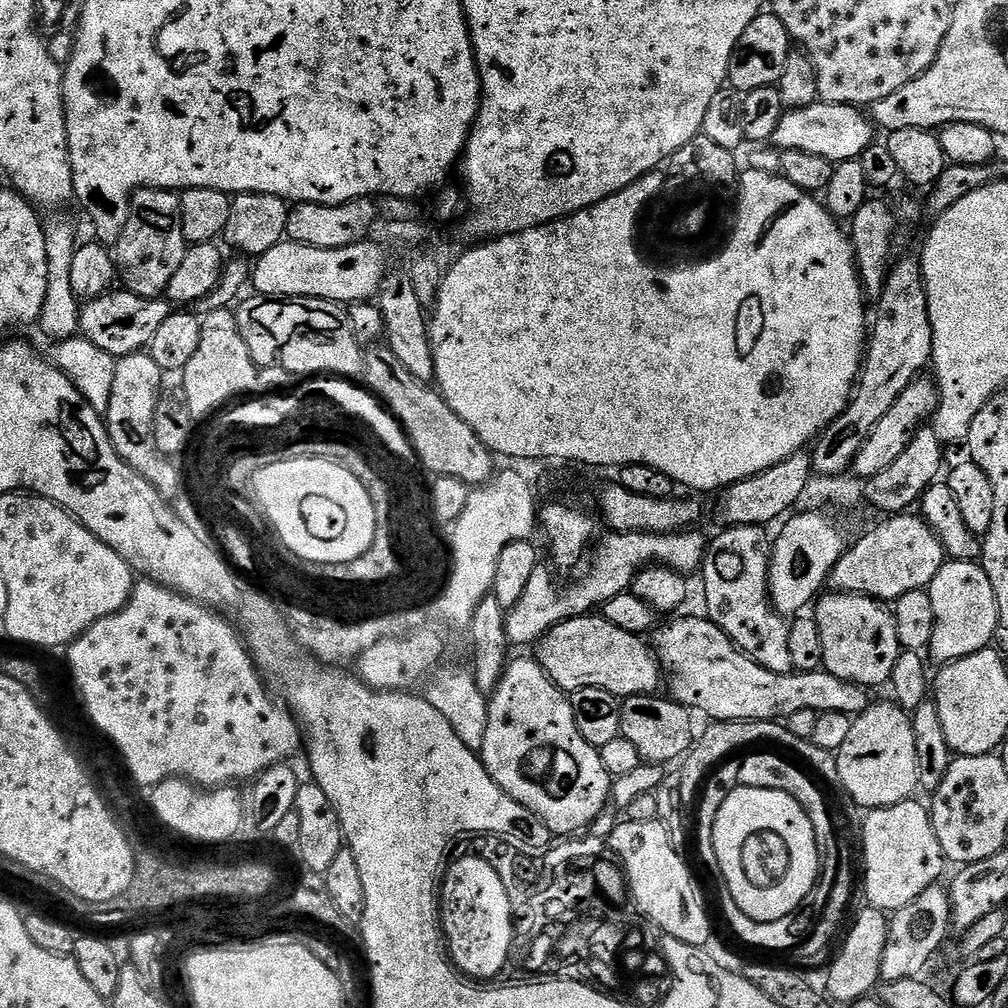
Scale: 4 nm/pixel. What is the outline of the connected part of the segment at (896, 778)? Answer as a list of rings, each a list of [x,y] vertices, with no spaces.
[[[896,702],[890,704],[869,703],[868,709],[853,719],[850,735],[842,742],[840,751],[835,753],[840,777],[839,787],[848,791],[848,796],[863,810],[894,806],[903,800],[911,800],[920,788],[918,778],[918,750],[914,750],[912,717]]]

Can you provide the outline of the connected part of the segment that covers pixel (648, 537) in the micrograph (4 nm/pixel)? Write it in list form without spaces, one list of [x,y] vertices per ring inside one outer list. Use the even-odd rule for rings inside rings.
[[[696,530],[679,532],[612,532],[604,541],[601,539],[591,553],[592,565],[588,573],[577,584],[568,584],[559,588],[552,577],[551,567],[537,566],[522,598],[507,613],[509,645],[531,644],[539,642],[556,624],[575,616],[586,616],[595,606],[610,602],[618,594],[631,589],[634,578],[645,568],[653,565],[672,568],[681,574],[699,573],[704,562],[706,540]]]

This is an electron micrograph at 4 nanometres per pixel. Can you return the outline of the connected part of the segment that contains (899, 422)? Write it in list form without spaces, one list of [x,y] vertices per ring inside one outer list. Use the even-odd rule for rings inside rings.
[[[924,379],[912,380],[910,386],[906,386],[906,390],[902,390],[902,398],[898,398],[898,402],[894,402],[894,406],[890,406],[890,410],[886,410],[882,422],[878,422],[878,426],[874,426],[870,438],[856,455],[856,460],[851,466],[853,473],[857,472],[858,475],[864,476],[863,478],[870,478],[874,474],[882,474],[882,470],[894,466],[894,462],[898,462],[902,450],[906,450],[906,446],[910,446],[910,442],[919,434],[921,428],[925,427],[936,415],[936,408],[940,404],[940,390],[936,387],[935,379]]]

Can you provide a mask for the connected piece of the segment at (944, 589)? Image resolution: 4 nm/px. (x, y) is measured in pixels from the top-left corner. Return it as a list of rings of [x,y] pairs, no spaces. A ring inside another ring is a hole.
[[[945,561],[928,591],[935,612],[934,634],[931,635],[928,654],[931,654],[938,664],[968,657],[993,643],[1000,611],[990,578],[979,563]]]

